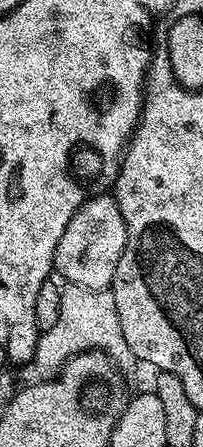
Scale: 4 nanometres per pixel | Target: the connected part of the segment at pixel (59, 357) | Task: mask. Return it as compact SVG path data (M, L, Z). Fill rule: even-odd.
M68 284L65 289L65 292L60 296L60 304L58 300L54 319L51 321L53 324L41 331L40 338L36 342L34 361L36 360L36 368L40 371L39 375L44 378L51 378L59 373L66 362L70 362L78 354L93 350L105 352L120 366L123 366L127 360L131 361L133 359L132 351L130 346L126 346L126 338L122 338L122 322L118 322L118 310L114 306L114 298L111 291L95 292L77 284Z

